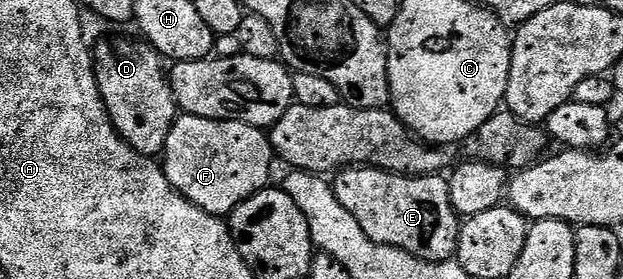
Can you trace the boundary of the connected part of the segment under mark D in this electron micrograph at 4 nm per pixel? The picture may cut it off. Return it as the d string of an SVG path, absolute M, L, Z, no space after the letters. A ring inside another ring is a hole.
M121 38L118 42L101 42L92 47L93 71L99 84L99 96L103 96L103 104L109 113L111 124L119 132L119 136L135 152L148 158L164 155L167 136L179 117L176 98L172 92L170 75L167 73L166 59L154 46L144 40L132 42L129 38Z

